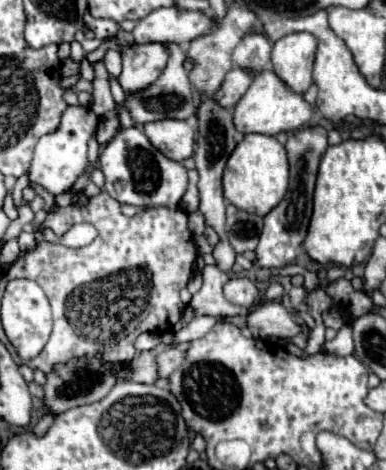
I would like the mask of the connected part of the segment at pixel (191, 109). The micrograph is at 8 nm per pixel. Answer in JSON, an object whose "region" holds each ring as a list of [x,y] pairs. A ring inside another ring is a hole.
{"region":[[[167,43],[169,49],[169,64],[163,72],[163,76],[159,76],[159,80],[155,84],[151,84],[147,90],[137,92],[127,96],[127,108],[133,116],[135,122],[155,122],[155,120],[163,120],[163,118],[175,118],[175,120],[187,120],[191,116],[195,116],[195,94],[189,82],[189,76],[183,68],[183,60],[185,60],[185,52],[181,46],[176,43]]]}

